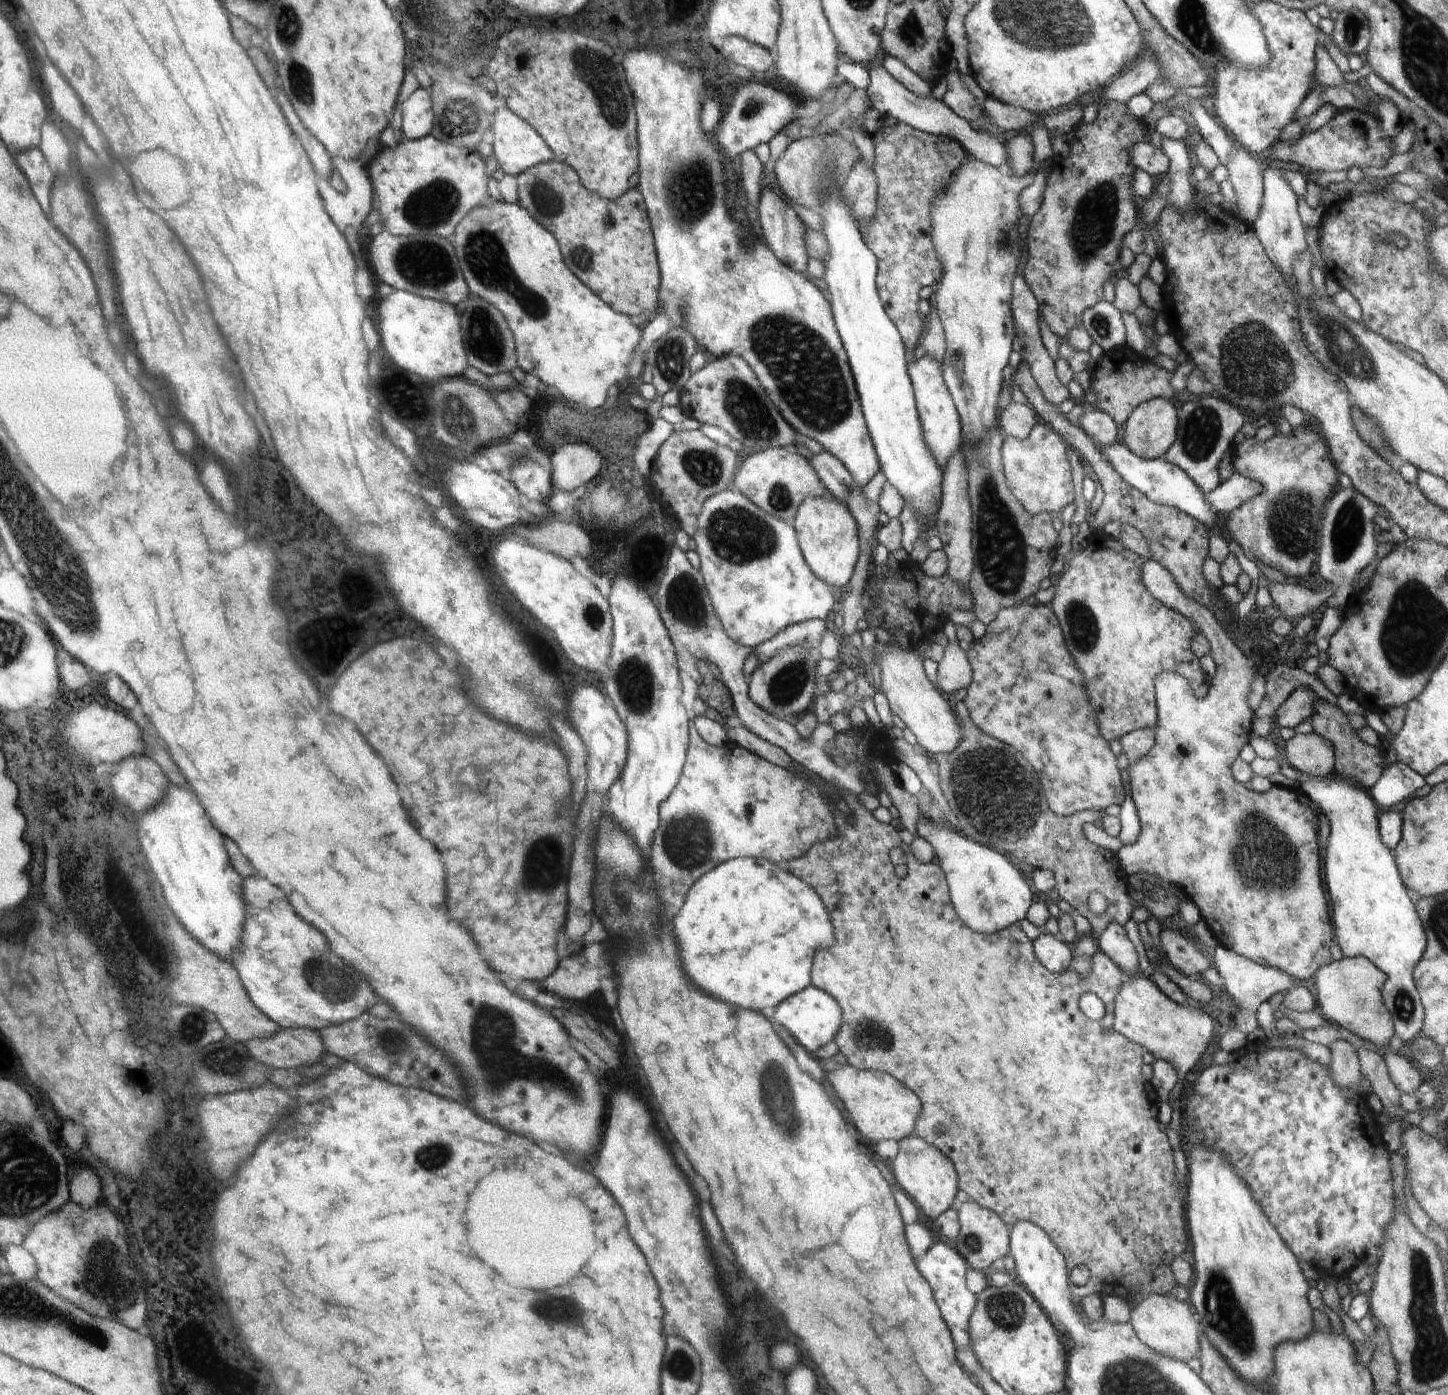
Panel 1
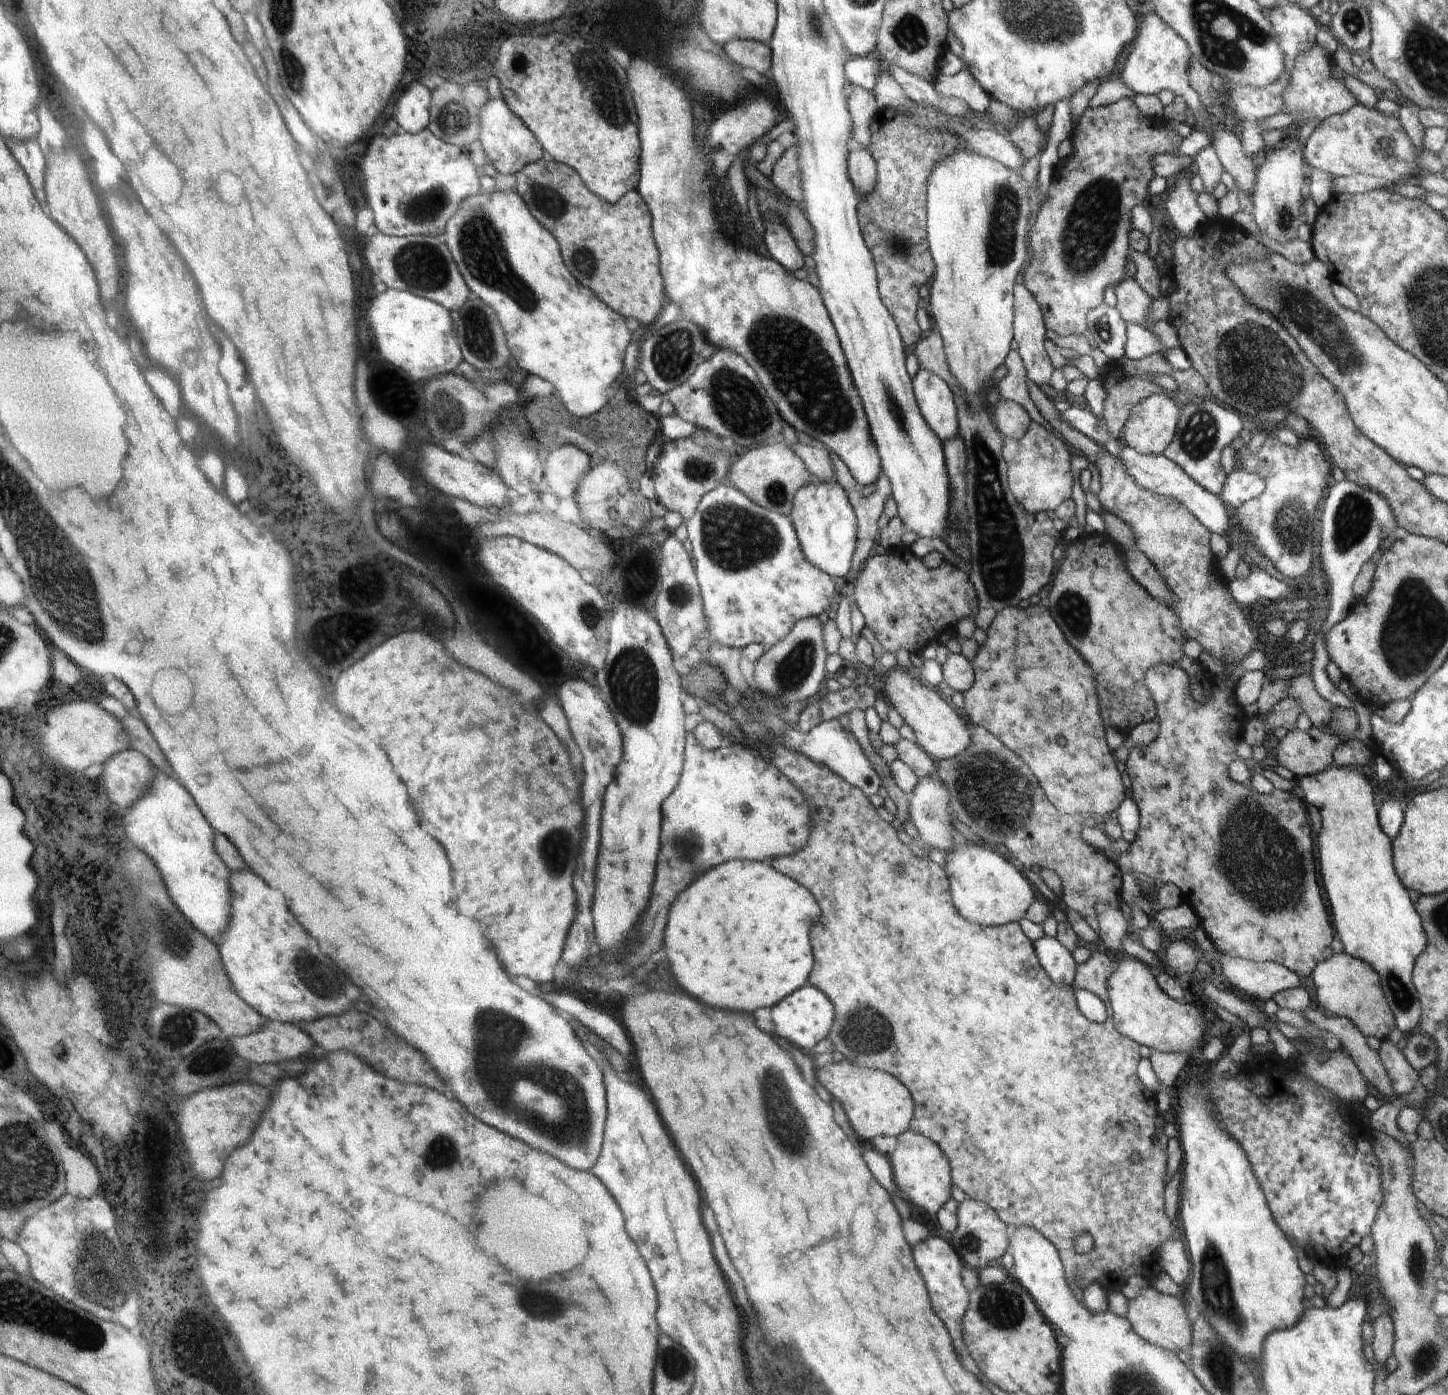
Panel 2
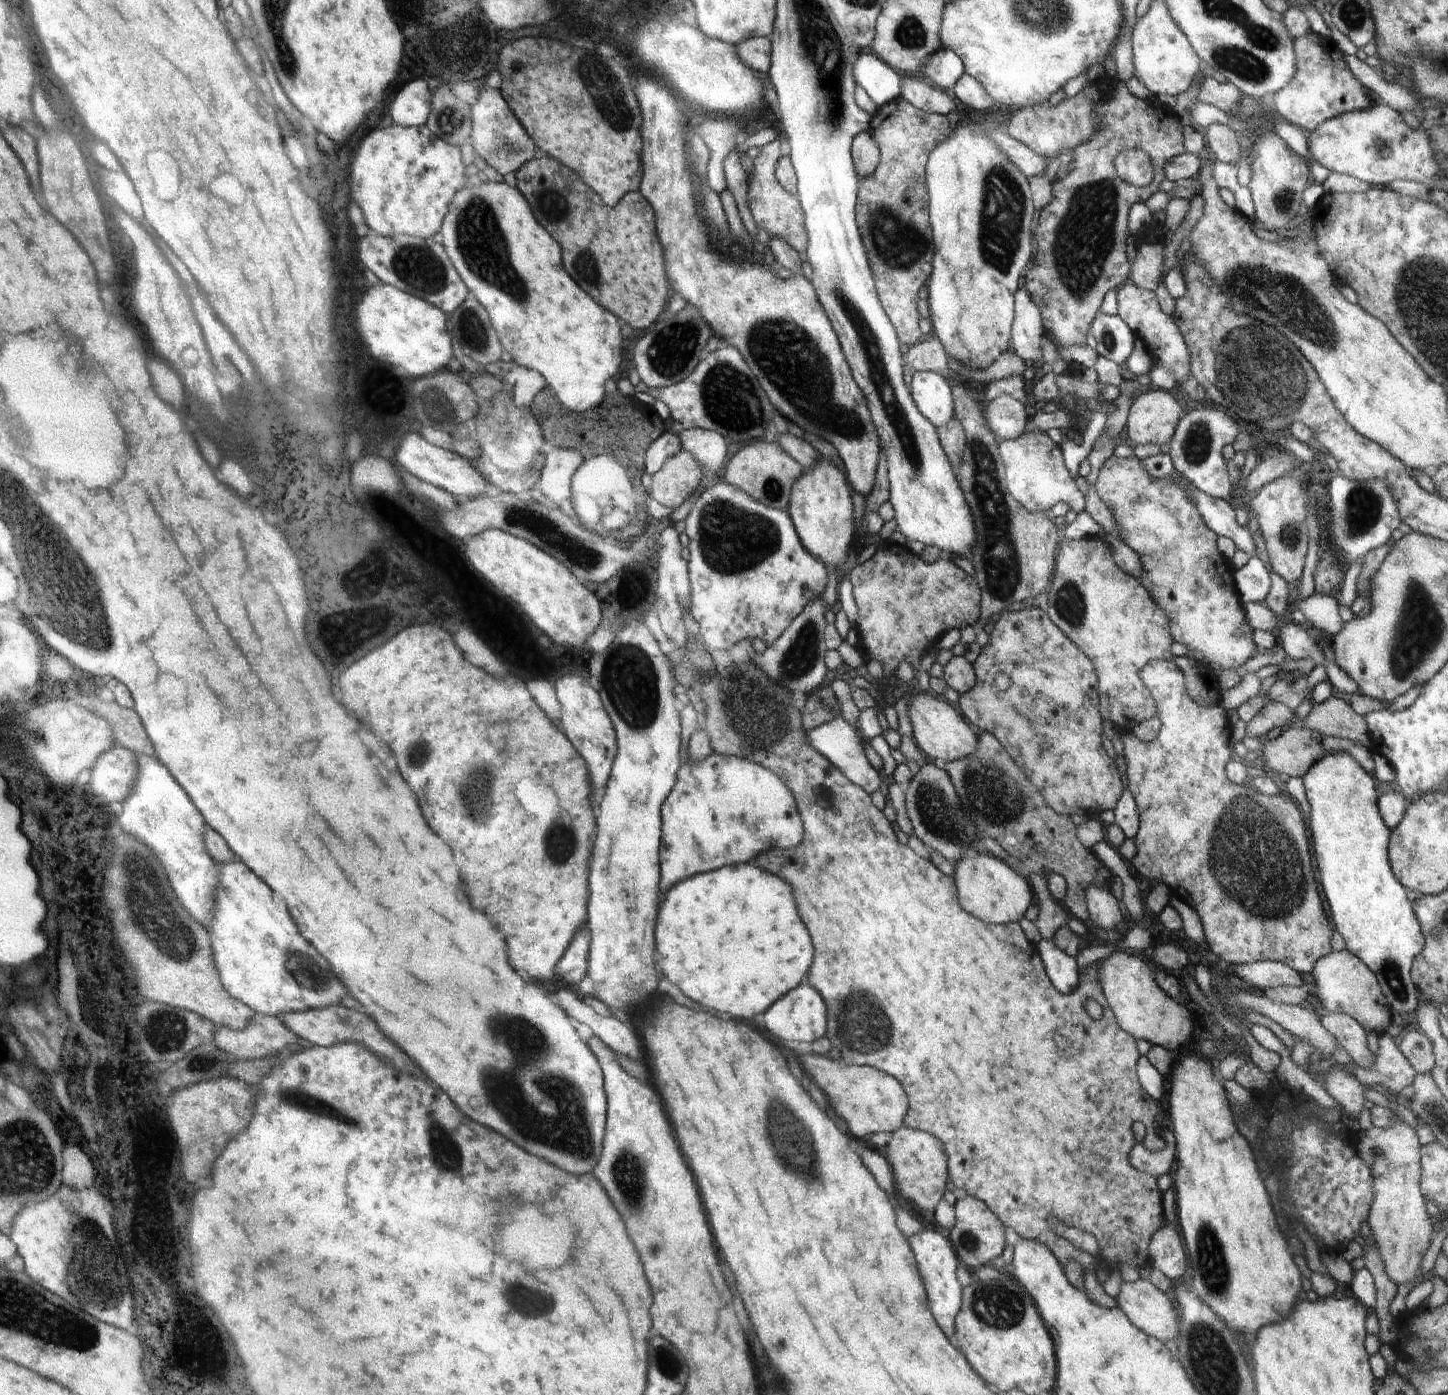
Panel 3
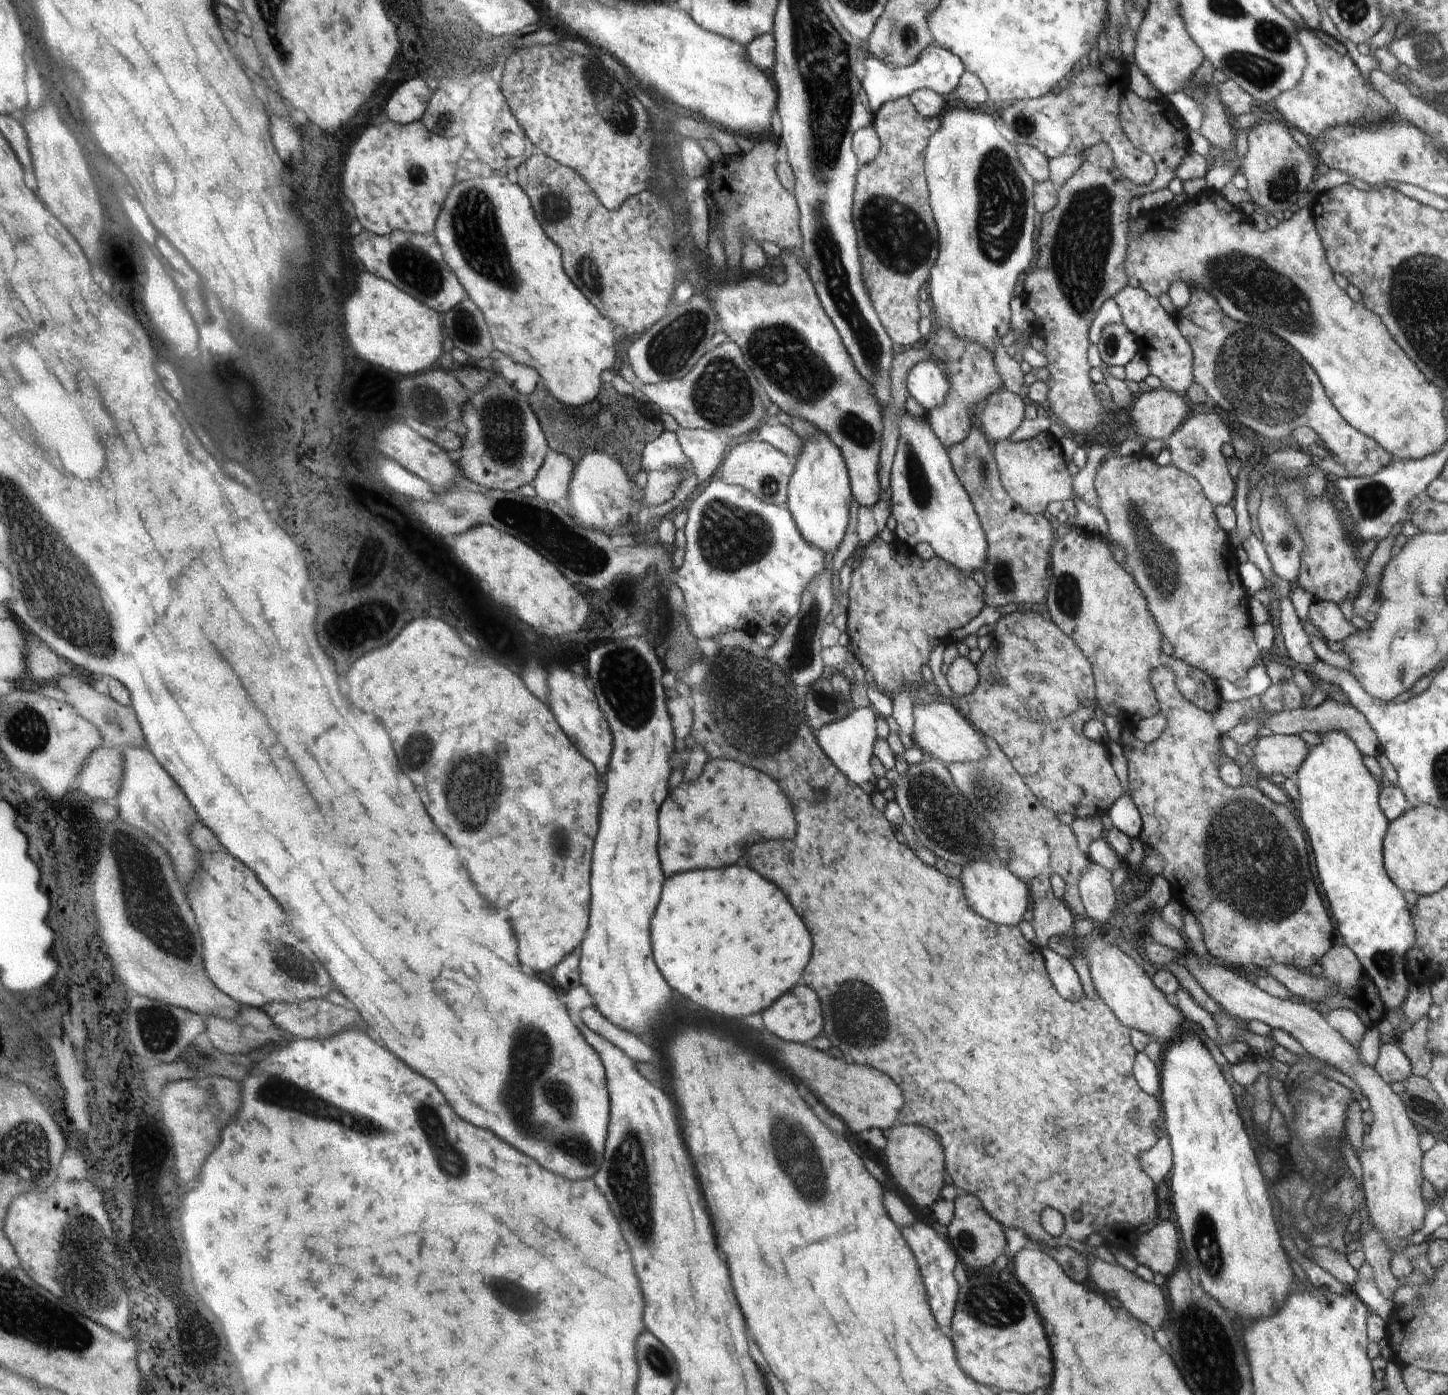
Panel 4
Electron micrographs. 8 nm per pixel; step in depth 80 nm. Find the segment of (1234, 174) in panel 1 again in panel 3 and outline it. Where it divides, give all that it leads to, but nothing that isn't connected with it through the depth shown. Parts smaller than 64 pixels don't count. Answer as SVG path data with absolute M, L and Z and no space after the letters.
M1219 122L1212 123L1206 130L1207 152L1219 162L1236 164L1243 158L1239 144L1240 137L1241 135L1236 134L1229 126Z

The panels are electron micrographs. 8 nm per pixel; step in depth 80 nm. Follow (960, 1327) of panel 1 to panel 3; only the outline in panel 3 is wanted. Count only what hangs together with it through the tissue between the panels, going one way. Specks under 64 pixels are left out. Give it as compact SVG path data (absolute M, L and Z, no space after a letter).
M931 1229L912 1236L910 1246L914 1246L914 1254L918 1254L918 1266L922 1266L922 1278L926 1278L926 1290L930 1290L930 1306L934 1306L934 1318L938 1318L938 1322L942 1322L942 1330L946 1330L946 1334L952 1336L954 1320L956 1320L956 1314L960 1312L962 1296L964 1296L964 1287L960 1286L957 1277L956 1252L952 1250L950 1242L944 1236L932 1232Z

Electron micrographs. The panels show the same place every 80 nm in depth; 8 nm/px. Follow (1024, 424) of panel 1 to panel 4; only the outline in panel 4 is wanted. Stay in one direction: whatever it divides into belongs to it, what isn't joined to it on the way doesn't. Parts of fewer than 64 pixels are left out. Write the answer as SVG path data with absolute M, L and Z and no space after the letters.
M1008 389L998 390L988 397L982 410L980 430L992 444L1004 441L1025 420L1024 395L1016 395Z

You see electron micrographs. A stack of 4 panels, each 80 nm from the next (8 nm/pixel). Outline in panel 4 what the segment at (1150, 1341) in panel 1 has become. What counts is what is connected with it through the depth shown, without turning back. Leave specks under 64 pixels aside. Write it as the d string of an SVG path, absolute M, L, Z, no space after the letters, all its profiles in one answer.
M1086 1255L1087 1267L1090 1285L1098 1292L1108 1295L1109 1292L1116 1294L1116 1299L1120 1300L1123 1308L1134 1316L1140 1322L1148 1324L1150 1328L1165 1329L1164 1324L1166 1321L1167 1306L1166 1299L1162 1288L1157 1287L1153 1282L1145 1282L1137 1276L1134 1272L1124 1269L1120 1264L1111 1264L1093 1255Z

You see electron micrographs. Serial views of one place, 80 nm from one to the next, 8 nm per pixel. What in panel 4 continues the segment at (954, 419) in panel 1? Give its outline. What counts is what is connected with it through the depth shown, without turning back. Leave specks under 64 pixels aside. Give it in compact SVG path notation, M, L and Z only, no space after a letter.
M922 360L914 364L908 372L906 386L908 393L918 401L926 411L938 408L946 402L950 391L949 382L942 368L931 360Z

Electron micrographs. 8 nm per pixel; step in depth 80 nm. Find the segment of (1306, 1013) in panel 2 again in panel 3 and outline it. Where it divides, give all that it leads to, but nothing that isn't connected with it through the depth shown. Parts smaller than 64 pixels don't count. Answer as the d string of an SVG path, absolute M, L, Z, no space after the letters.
M1336 1013L1320 1016L1322 1024L1338 1038L1338 1044L1352 1057L1352 1062L1362 1068L1372 1068L1375 1056L1367 1044L1367 1033L1350 1014Z

